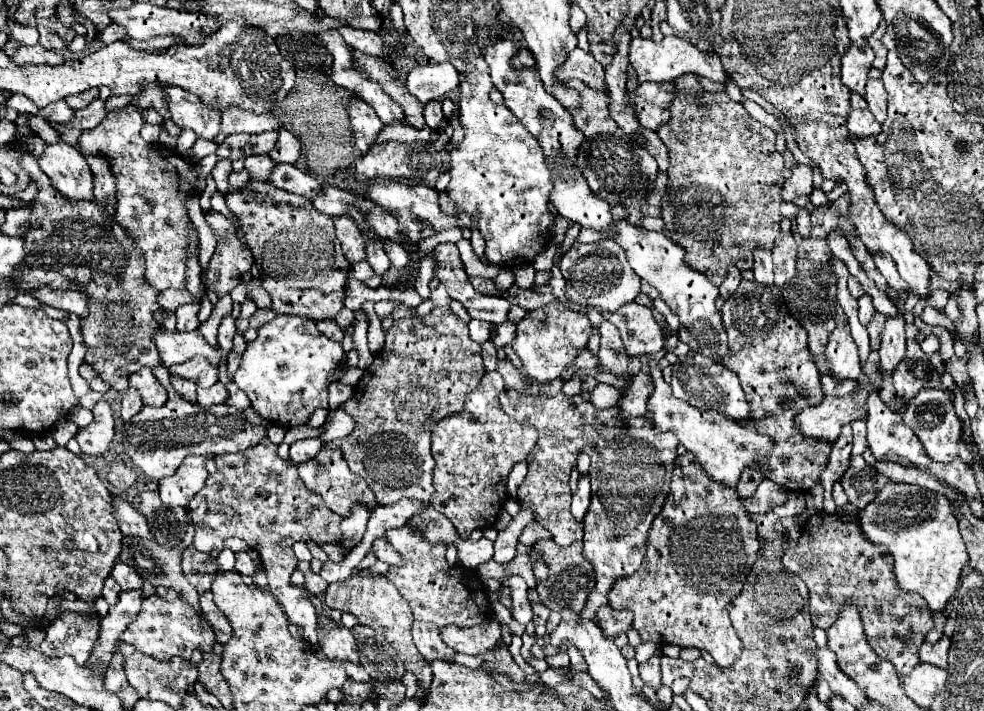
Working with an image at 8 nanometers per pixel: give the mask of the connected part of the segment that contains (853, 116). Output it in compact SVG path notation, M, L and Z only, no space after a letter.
M852 109L847 119L847 128L853 136L873 136L881 132L879 124L870 110Z

